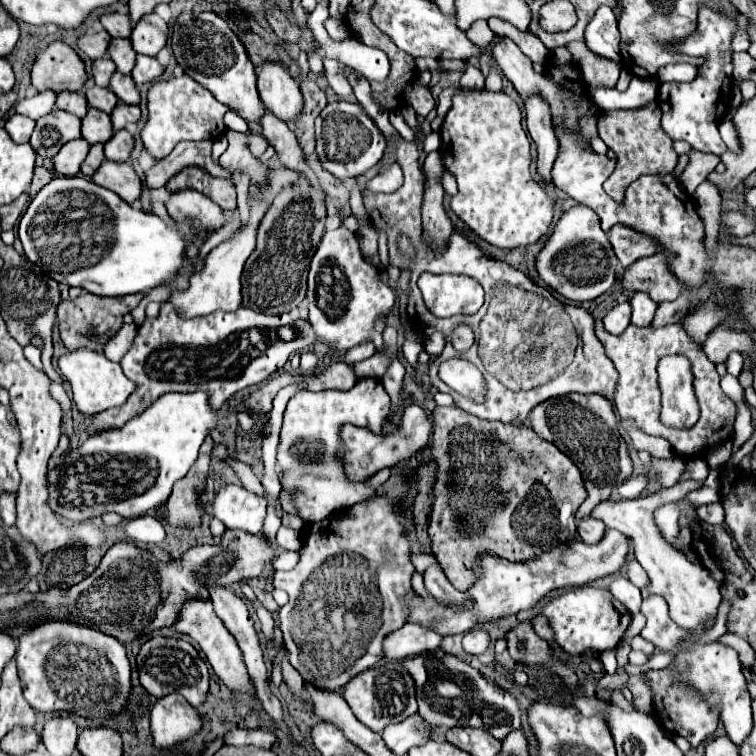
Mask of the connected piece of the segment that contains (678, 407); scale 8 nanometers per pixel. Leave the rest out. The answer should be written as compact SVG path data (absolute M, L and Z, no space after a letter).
M663 356L657 364L657 374L661 388L661 424L689 430L699 420L689 358Z

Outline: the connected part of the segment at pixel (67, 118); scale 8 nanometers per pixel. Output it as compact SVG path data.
M63 110L43 116L31 136L31 146L41 158L53 158L63 144L81 136L81 120Z

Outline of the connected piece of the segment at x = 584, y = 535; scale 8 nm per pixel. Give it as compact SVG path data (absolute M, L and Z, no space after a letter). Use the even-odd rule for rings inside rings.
M587 516L585 520L579 522L577 530L579 530L579 536L585 544L597 544L597 542L601 542L601 538L605 534L605 524L601 520Z

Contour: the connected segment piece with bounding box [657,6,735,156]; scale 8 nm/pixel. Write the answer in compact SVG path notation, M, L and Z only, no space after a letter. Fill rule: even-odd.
M703 6L699 10L699 26L695 34L689 38L675 42L675 50L689 54L689 56L703 56L705 62L699 68L699 74L693 82L677 84L677 82L663 82L659 86L659 108L663 110L663 130L673 140L685 140L699 152L711 152L721 156L727 148L719 136L717 124L719 124L719 102L723 88L729 90L733 84L733 64L731 64L731 36L735 32L735 20L729 20L721 16L719 12L709 10ZM673 94L673 104L671 104Z

